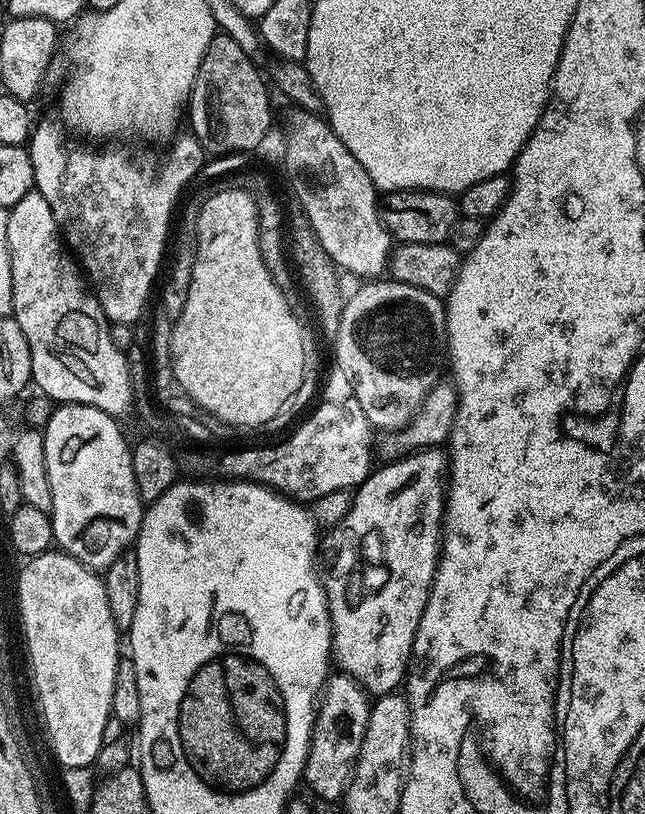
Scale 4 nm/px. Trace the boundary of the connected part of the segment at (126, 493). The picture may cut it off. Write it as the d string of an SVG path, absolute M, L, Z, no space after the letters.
M60 404L53 407L50 418L42 426L44 433L44 453L46 454L46 474L50 482L50 494L52 495L52 539L69 556L73 556L78 562L82 562L93 570L106 570L122 553L129 551L135 545L137 536L140 535L140 524L144 520L145 505L138 494L138 486L134 478L134 466L132 465L132 448L124 441L120 428L113 417L108 416L102 410L85 404Z

